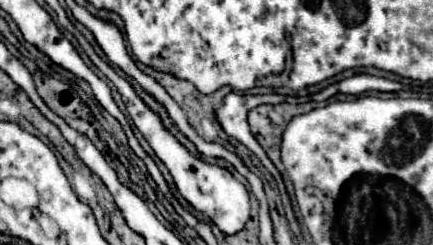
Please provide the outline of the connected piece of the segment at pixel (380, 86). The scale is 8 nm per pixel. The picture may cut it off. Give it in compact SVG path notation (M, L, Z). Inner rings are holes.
M354 75L350 77L348 81L340 81L340 83L334 83L326 89L322 89L320 93L314 93L314 101L326 101L330 99L334 93L344 93L344 95L360 95L360 93L366 93L366 91L386 91L386 93L392 93L392 91L400 91L402 85L398 81L390 81L390 79L384 79L384 77L374 77L374 75Z

